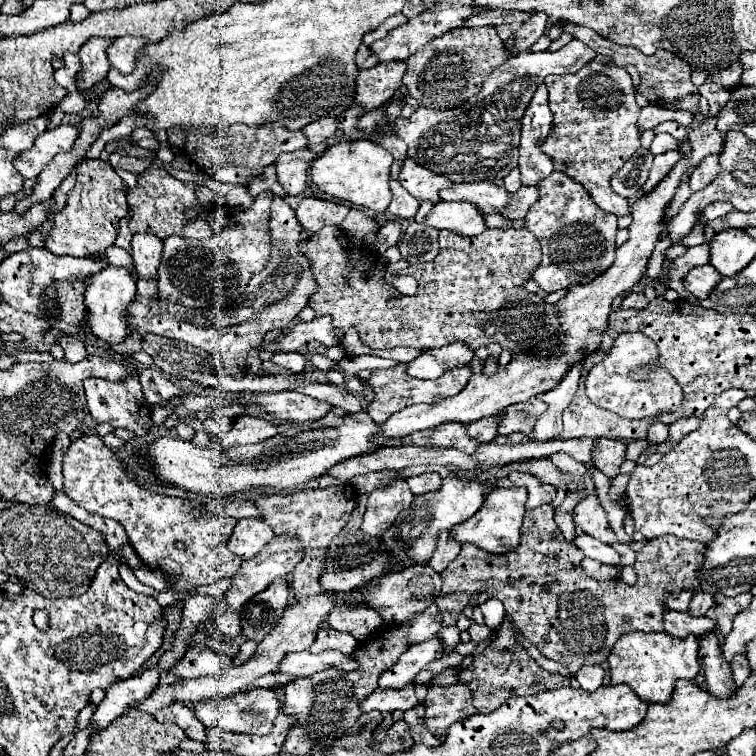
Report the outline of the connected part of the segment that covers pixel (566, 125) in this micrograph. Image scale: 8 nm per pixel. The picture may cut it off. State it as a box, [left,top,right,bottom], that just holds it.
[542,60,640,218]

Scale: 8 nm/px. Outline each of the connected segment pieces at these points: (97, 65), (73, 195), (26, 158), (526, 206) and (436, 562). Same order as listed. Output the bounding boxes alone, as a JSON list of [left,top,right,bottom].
[[78,38,110,90],[46,158,128,258],[14,124,78,178],[500,186,538,220],[428,532,460,572]]

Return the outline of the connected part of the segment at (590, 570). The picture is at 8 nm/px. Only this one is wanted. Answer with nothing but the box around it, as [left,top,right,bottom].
[582,558,622,580]

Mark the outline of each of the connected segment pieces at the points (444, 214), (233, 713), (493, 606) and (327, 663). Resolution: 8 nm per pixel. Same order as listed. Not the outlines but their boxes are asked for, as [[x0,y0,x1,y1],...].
[[424,202,486,236],[194,688,282,734],[480,598,506,630],[278,650,358,676]]

